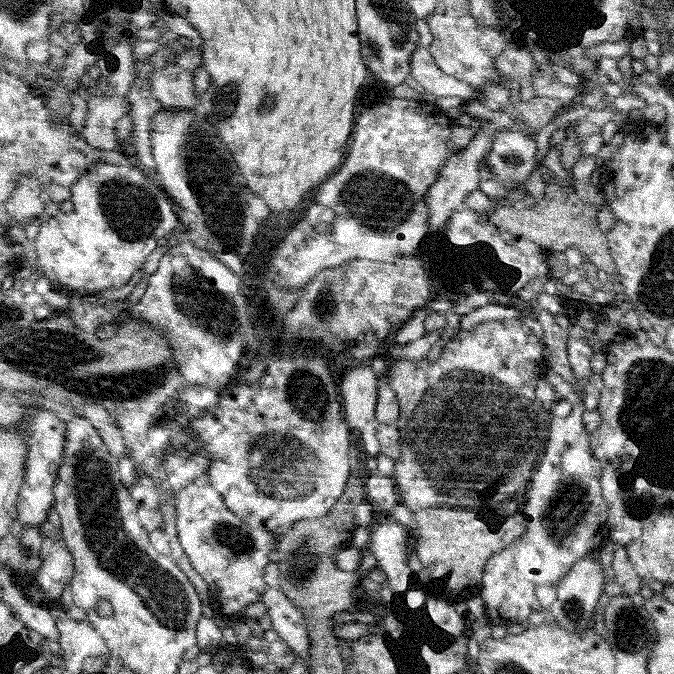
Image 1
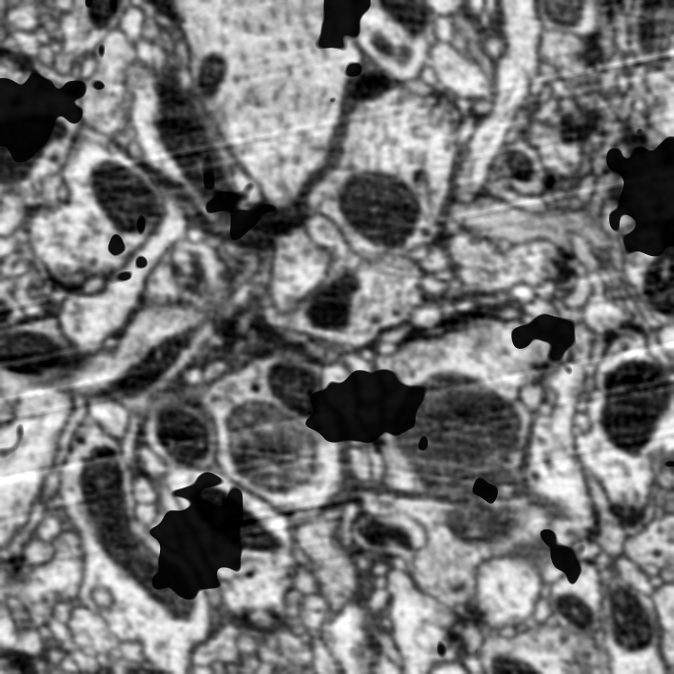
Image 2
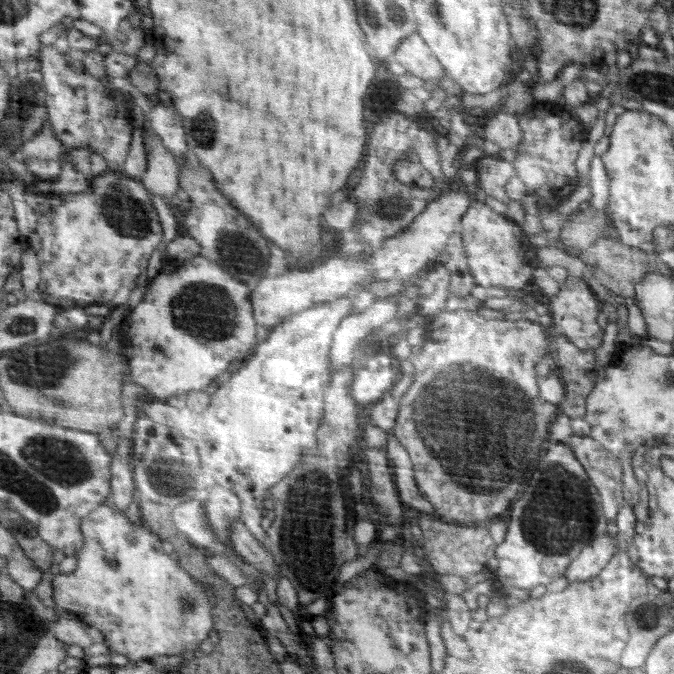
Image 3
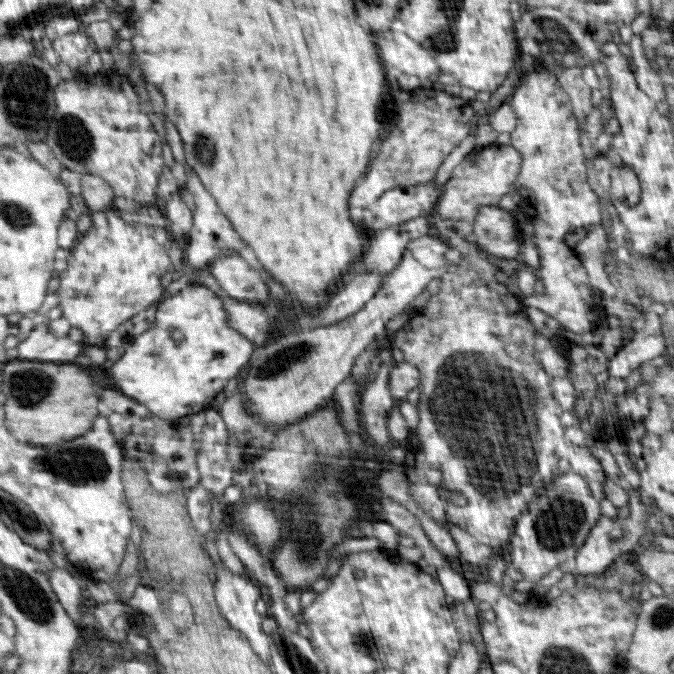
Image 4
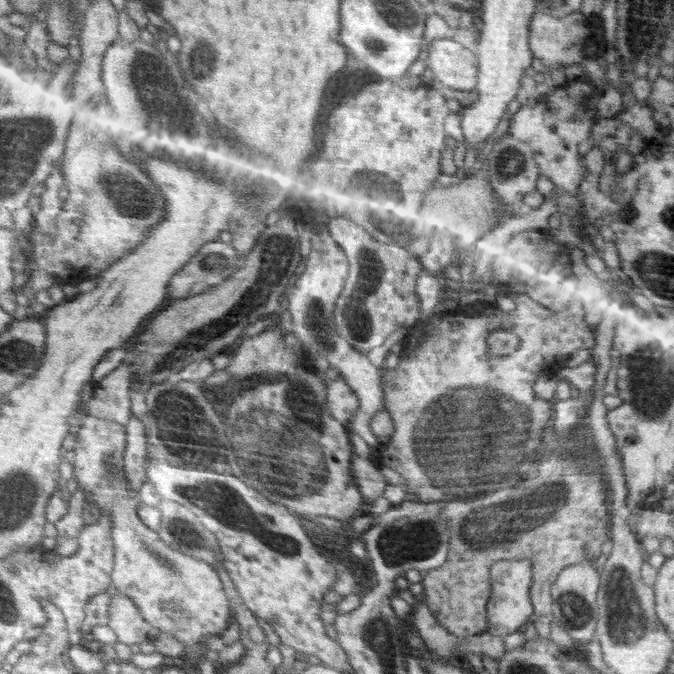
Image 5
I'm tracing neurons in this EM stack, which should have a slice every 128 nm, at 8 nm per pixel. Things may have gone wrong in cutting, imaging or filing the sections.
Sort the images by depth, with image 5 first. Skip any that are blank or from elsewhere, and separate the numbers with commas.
5, 2, 1, 3, 4

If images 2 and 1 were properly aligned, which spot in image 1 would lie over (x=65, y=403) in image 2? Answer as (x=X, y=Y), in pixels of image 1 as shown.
(x=55, y=392)

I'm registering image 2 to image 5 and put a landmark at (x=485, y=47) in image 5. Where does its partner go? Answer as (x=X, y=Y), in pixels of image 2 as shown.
(x=495, y=58)

